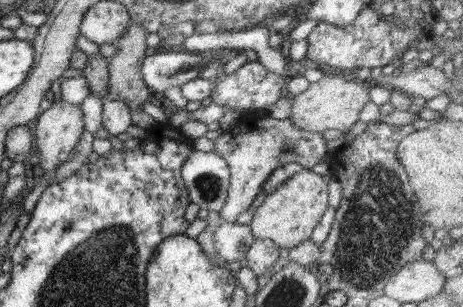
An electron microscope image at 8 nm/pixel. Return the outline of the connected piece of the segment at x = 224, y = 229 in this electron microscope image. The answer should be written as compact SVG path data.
M223 220L213 229L212 234L217 253L227 262L245 258L247 250L255 240L250 225Z

